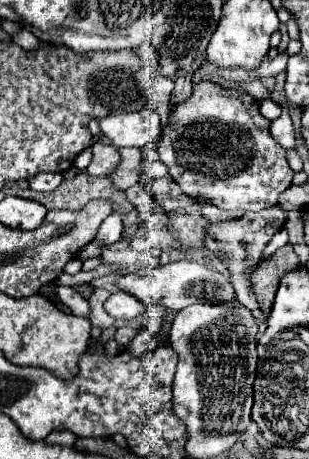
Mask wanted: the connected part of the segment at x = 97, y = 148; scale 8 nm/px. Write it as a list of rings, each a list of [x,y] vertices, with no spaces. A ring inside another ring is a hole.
[[[96,139],[96,143],[92,145],[94,157],[92,163],[86,167],[86,171],[90,175],[108,175],[116,165],[118,165],[118,149],[114,149],[110,143],[104,143],[102,139]]]

